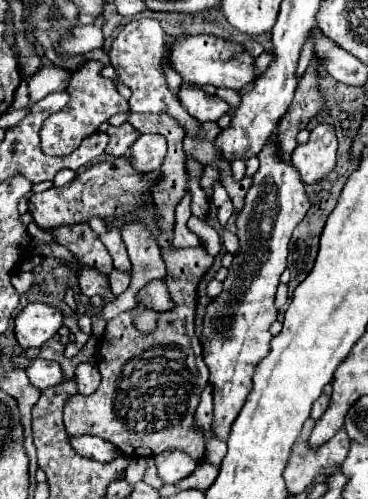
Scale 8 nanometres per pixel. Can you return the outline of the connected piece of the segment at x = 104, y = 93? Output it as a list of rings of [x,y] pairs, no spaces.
[[[86,60],[80,68],[76,68],[72,72],[70,84],[66,88],[66,92],[70,94],[68,106],[64,106],[64,110],[52,114],[40,130],[44,154],[48,154],[48,156],[72,154],[88,134],[98,130],[98,126],[102,122],[106,122],[108,118],[112,118],[118,112],[128,112],[128,100],[118,94],[116,86],[110,78],[102,76],[102,68],[104,68],[102,62]]]

